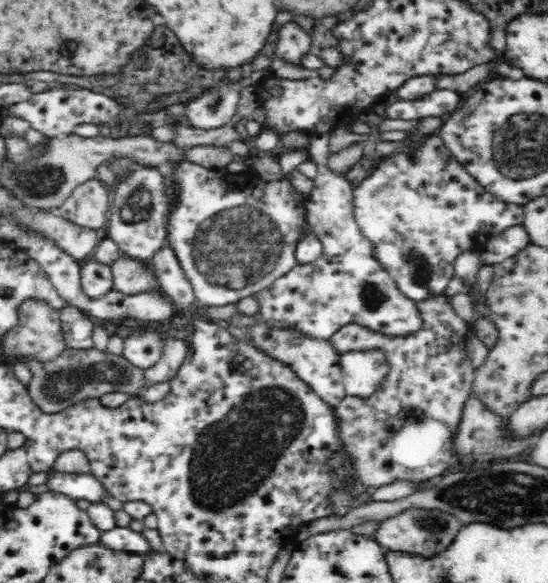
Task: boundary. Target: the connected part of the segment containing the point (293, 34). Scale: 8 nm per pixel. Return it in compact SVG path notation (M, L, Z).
M286 23L280 29L276 53L284 62L300 67L303 58L313 51L310 35L296 23Z

